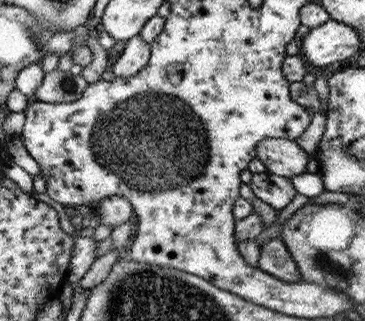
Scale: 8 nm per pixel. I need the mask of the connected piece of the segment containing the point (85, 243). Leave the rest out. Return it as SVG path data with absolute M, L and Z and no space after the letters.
M34 188L31 195L35 199L43 201L49 204L49 206L53 206L54 210L61 210L61 222L65 222L65 230L69 230L69 234L73 234L73 237L77 238L75 240L75 247L73 247L73 253L71 253L71 261L69 261L69 276L67 276L67 280L73 286L79 285L79 281L85 276L85 273L89 270L95 259L95 241L90 237L81 236L79 228L74 227L70 223L71 220L62 204L53 200L53 198L49 198L44 193L36 193Z

